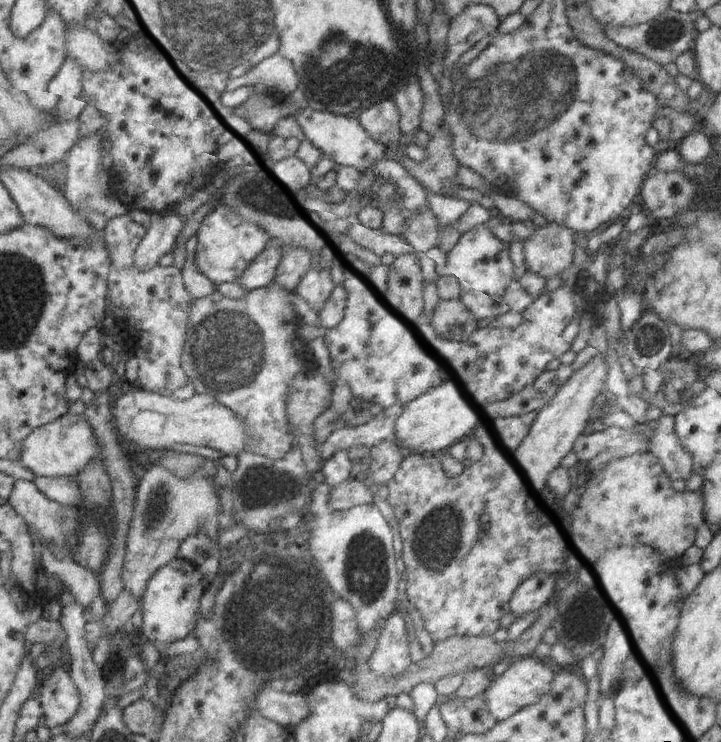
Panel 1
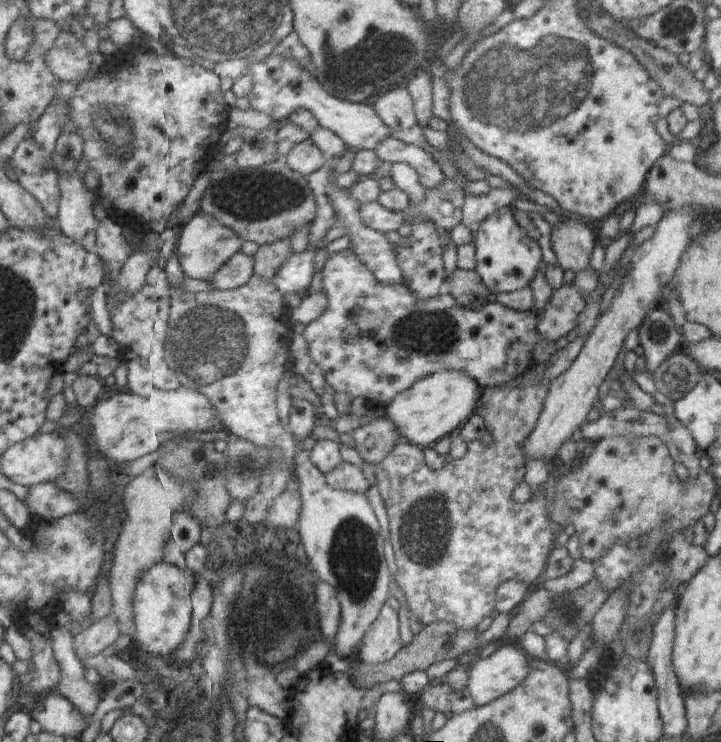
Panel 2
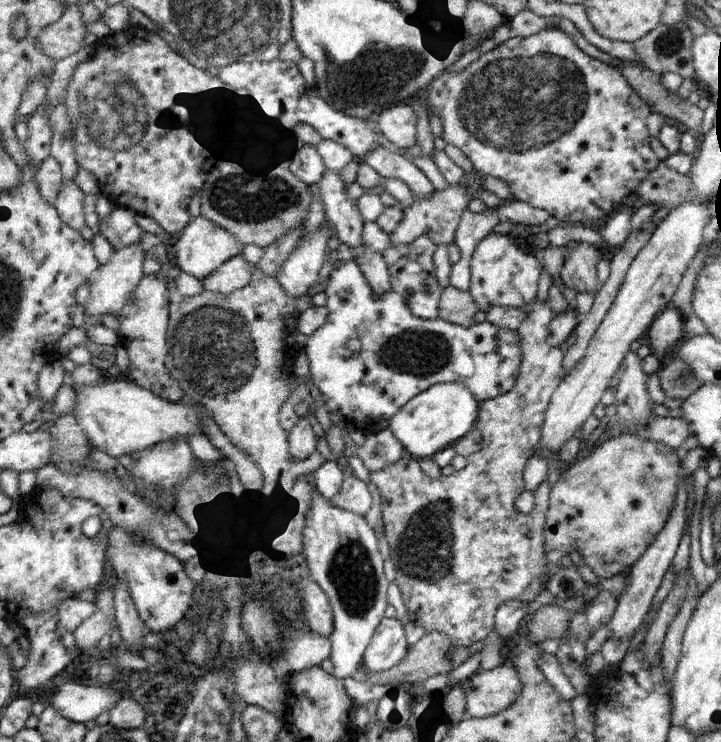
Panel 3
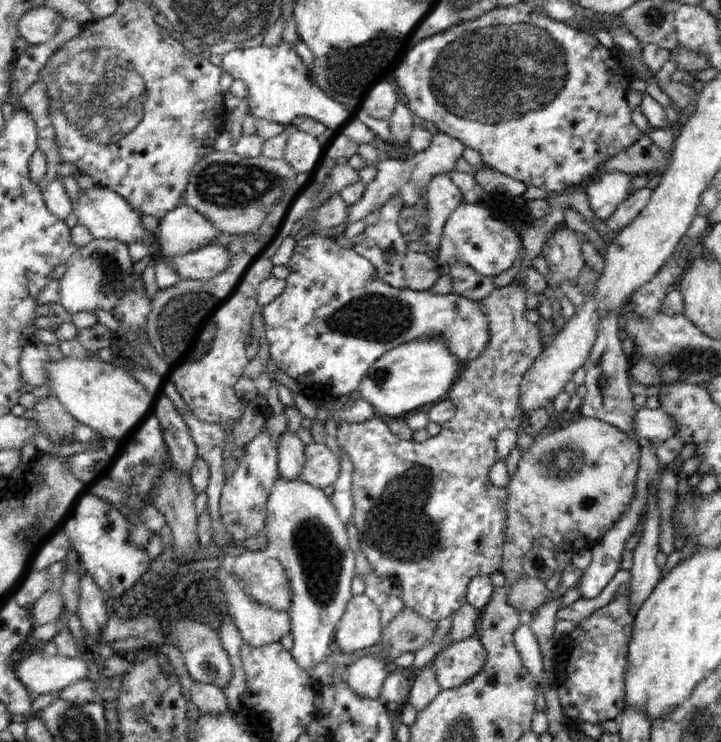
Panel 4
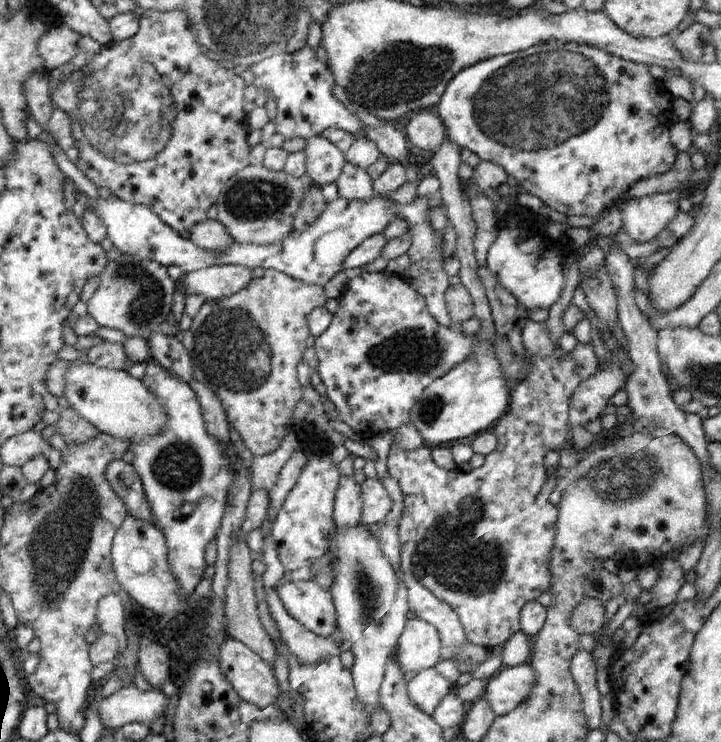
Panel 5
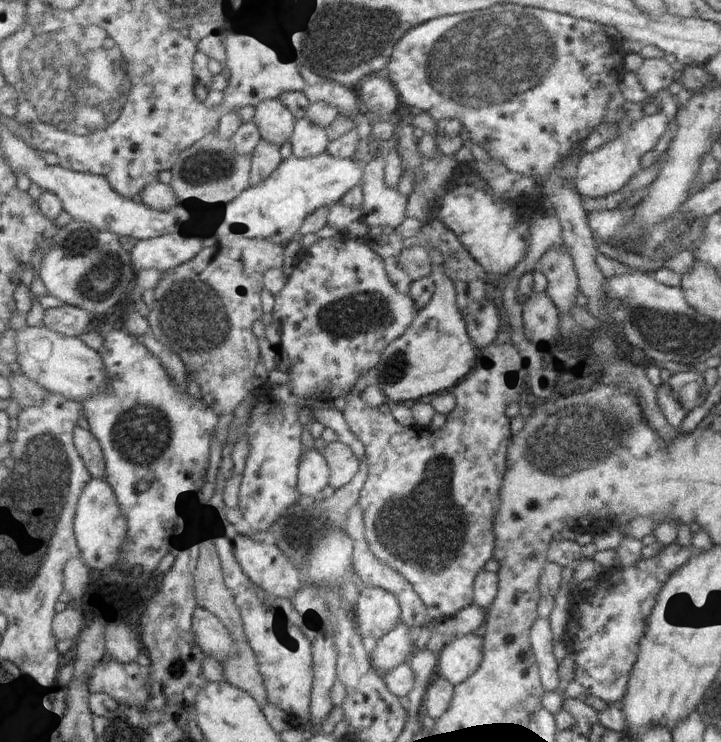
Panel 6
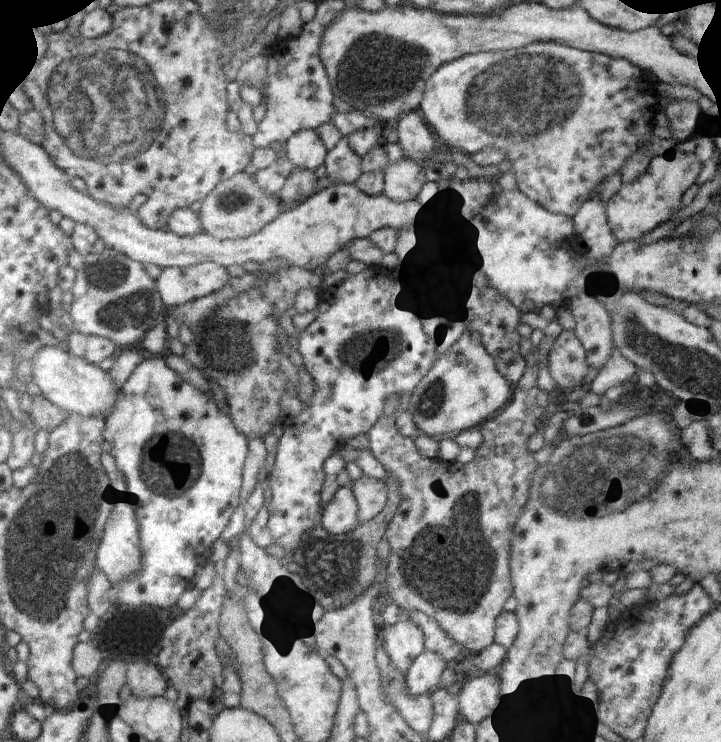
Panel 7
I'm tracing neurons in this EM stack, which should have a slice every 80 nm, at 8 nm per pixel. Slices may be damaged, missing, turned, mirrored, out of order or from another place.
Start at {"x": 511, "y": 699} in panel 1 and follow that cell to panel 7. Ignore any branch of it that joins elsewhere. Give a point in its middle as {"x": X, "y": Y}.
{"x": 478, "y": 697}

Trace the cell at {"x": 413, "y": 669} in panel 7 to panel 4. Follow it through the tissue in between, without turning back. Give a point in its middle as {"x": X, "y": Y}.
{"x": 366, "y": 676}

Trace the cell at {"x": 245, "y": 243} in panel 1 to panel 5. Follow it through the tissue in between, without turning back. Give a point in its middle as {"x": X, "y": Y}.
{"x": 213, "y": 236}

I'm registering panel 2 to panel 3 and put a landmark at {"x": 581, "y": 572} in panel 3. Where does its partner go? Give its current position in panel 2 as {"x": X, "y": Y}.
{"x": 578, "y": 557}

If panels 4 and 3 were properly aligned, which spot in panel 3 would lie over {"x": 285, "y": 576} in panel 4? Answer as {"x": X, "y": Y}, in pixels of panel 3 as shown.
{"x": 326, "y": 599}

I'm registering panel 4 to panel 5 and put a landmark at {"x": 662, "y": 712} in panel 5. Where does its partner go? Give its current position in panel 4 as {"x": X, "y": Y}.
{"x": 605, "y": 690}

